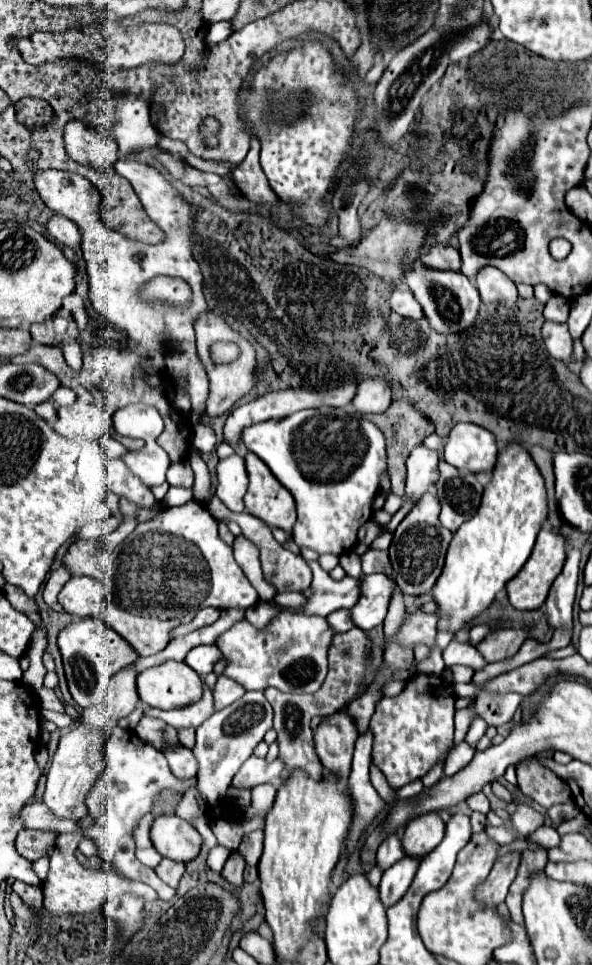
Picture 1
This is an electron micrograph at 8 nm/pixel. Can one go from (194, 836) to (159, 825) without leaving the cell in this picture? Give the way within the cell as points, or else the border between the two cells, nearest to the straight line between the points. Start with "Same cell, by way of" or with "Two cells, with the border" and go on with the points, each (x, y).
Same cell, by way of (186, 834)

